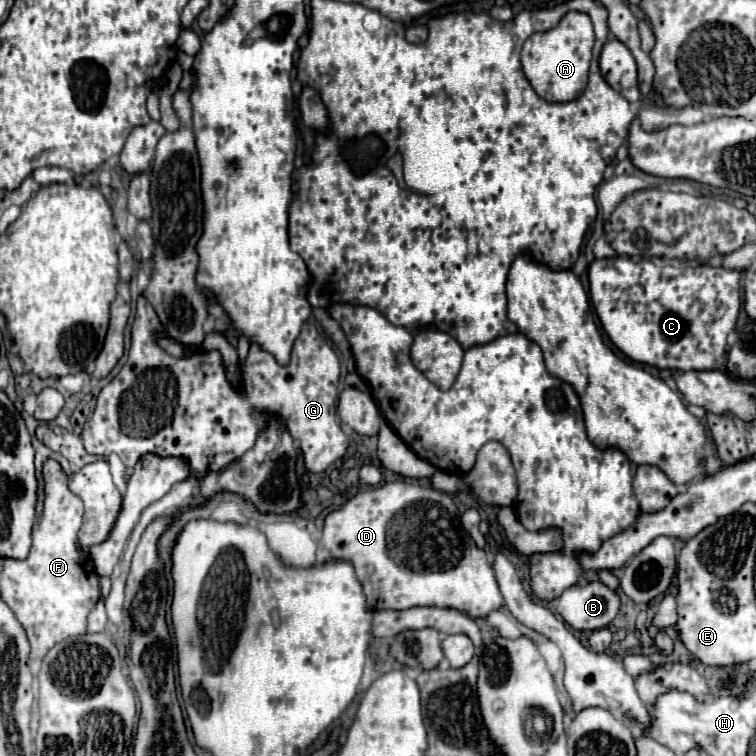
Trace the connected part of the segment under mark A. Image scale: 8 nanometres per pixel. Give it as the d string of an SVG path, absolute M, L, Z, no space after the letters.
M567 12L563 20L547 32L533 34L521 52L521 64L533 90L549 102L569 102L577 98L587 86L587 72L593 50L593 26L581 12Z

